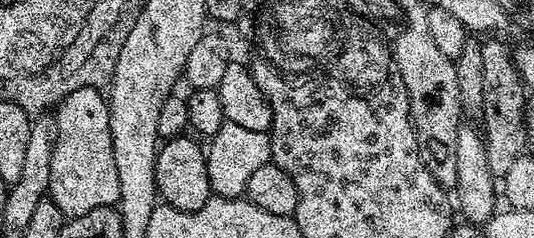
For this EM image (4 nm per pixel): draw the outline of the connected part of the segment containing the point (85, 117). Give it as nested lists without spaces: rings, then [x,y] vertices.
[[[95,87],[75,89],[75,93],[67,93],[67,97],[61,99],[55,114],[57,123],[49,165],[48,198],[53,199],[67,217],[91,213],[91,209],[114,206],[119,197],[119,172],[115,170],[115,153],[111,149],[111,121],[106,96]]]

